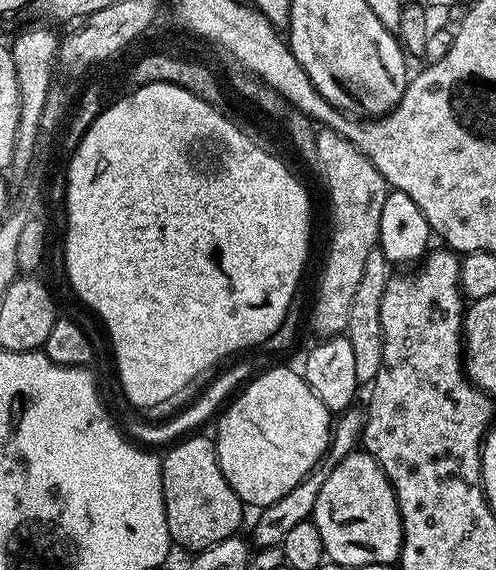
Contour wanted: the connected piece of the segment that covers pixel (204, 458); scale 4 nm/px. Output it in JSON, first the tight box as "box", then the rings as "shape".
{"box":[161,433,241,553],"shape":[[[193,433],[180,441],[174,442],[166,455],[161,459],[161,484],[163,485],[163,501],[170,540],[181,547],[186,547],[189,553],[206,551],[211,545],[223,541],[227,537],[238,534],[241,527],[241,499],[227,485],[227,477],[223,477],[223,469],[217,460],[217,444],[212,438]]]}

